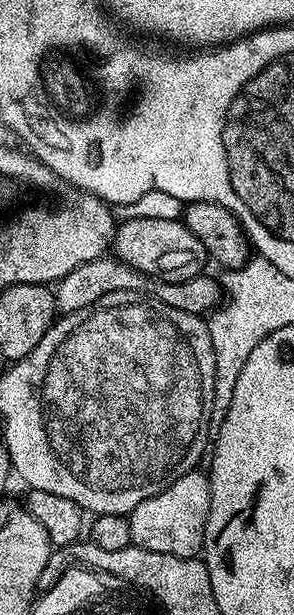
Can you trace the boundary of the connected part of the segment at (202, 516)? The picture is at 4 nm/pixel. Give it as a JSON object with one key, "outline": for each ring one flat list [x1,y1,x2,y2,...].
{"outline":[[193,470,182,474,182,478,166,486,166,490,146,498,146,502,138,502,138,506,134,506,134,510,127,515,132,544,158,554,199,557,210,514,211,493,207,475,203,471]]}

